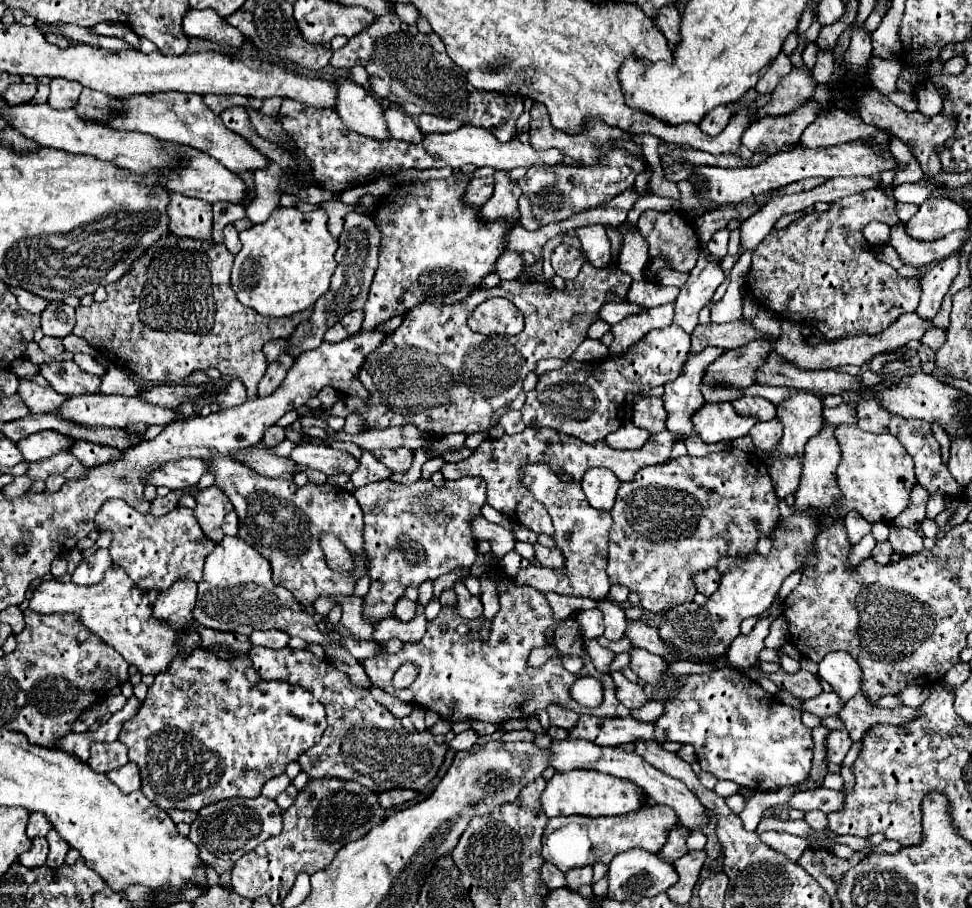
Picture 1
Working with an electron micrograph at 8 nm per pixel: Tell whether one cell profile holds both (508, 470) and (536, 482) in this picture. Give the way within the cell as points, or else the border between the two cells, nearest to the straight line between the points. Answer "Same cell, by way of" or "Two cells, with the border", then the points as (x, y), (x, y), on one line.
Two cells, with the border (546, 508), (545, 505), (534, 499), (530, 490), (520, 481), (520, 469), (524, 465), (532, 463), (548, 464), (552, 466), (552, 471), (564, 481)

